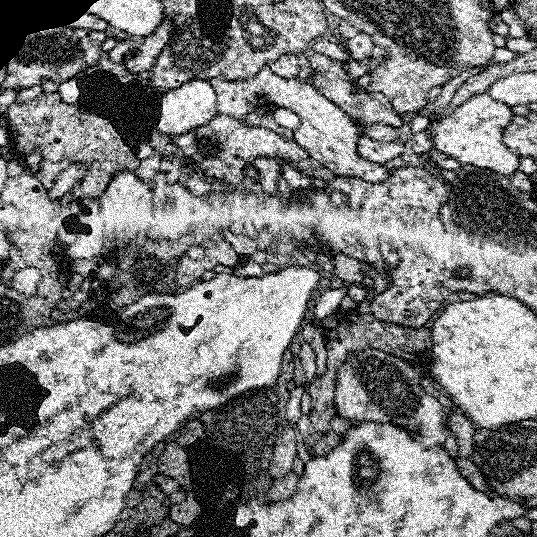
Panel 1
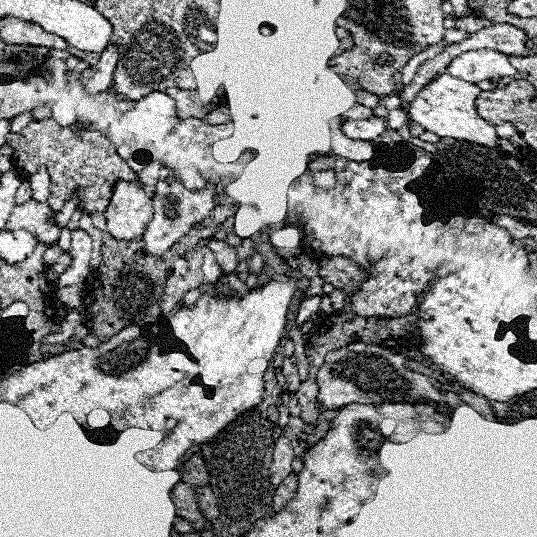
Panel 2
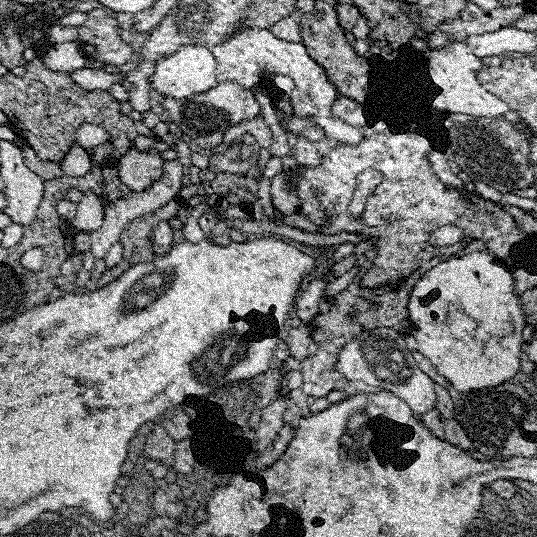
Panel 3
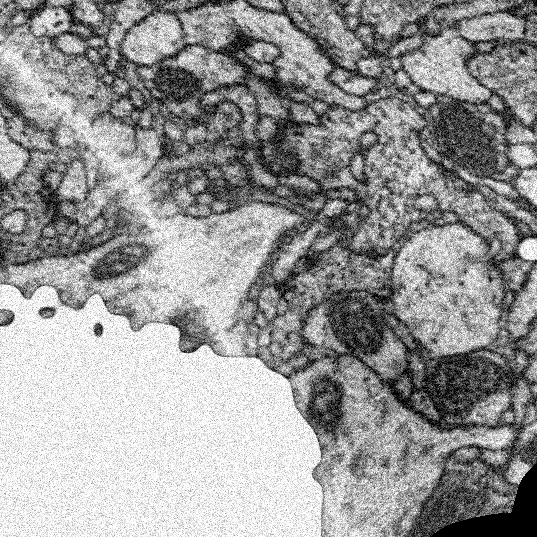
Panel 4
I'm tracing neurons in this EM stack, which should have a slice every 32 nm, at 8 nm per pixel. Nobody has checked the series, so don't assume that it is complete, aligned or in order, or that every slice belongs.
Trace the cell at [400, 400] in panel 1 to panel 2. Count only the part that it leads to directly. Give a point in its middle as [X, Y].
[369, 374]

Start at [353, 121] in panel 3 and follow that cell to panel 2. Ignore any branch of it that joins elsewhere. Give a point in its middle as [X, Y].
[369, 129]

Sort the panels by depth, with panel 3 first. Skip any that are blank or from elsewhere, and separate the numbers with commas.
3, 4, 1, 2

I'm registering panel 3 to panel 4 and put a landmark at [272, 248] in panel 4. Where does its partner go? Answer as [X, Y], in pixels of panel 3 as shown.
[292, 288]

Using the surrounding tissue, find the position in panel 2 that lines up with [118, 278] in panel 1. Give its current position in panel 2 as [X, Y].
[103, 305]

